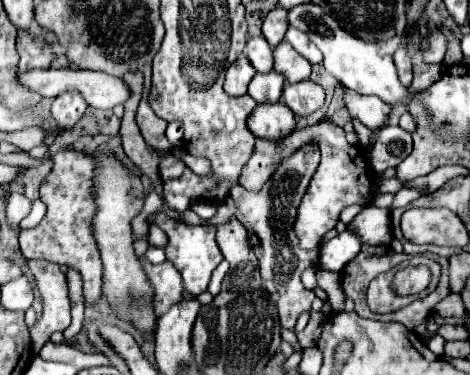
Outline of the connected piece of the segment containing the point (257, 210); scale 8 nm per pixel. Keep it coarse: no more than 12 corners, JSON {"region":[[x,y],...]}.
{"region":[[308,144],[260,192],[230,190],[262,278],[274,280],[290,330],[314,292],[300,274],[318,264],[292,230],[320,164]]}

